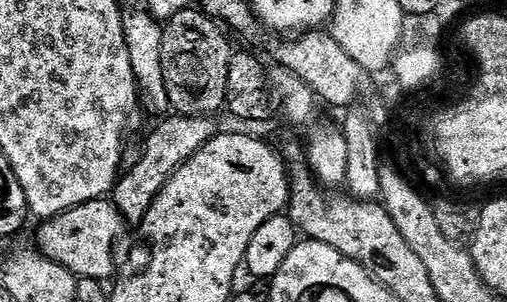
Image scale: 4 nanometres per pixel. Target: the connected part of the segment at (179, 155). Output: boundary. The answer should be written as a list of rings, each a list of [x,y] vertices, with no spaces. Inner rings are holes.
[[[166,116],[162,122],[146,138],[146,143],[142,146],[142,155],[138,158],[138,163],[134,167],[127,169],[118,179],[118,183],[112,191],[112,201],[114,207],[124,216],[127,225],[132,228],[141,227],[145,222],[148,208],[152,208],[152,200],[160,196],[160,192],[172,175],[182,167],[185,162],[208,140],[212,140],[215,134],[219,133],[220,126],[214,123],[213,117],[197,118],[196,116]]]

